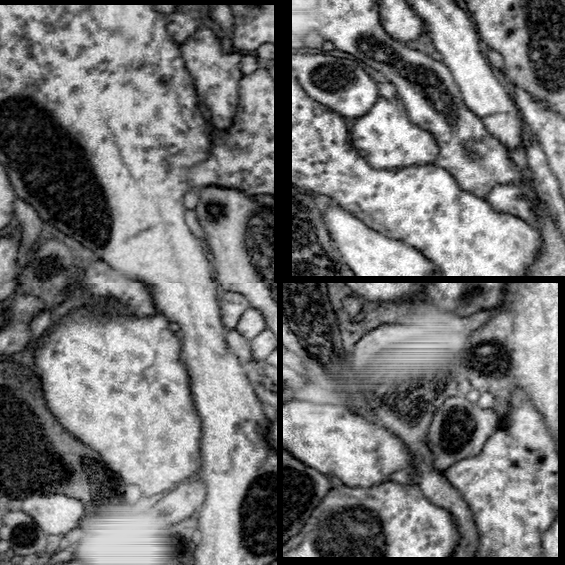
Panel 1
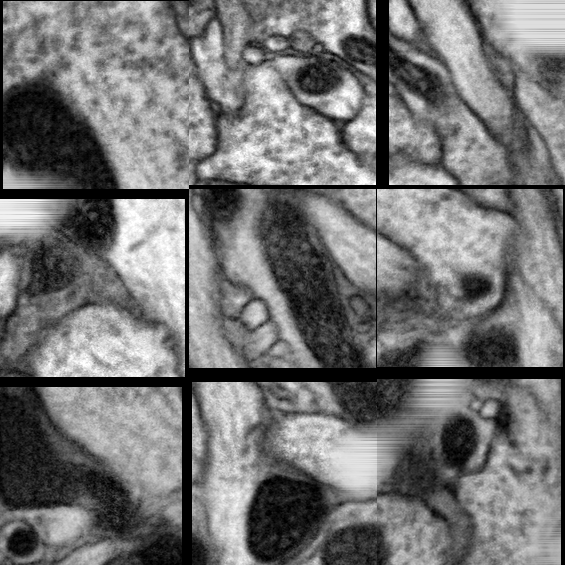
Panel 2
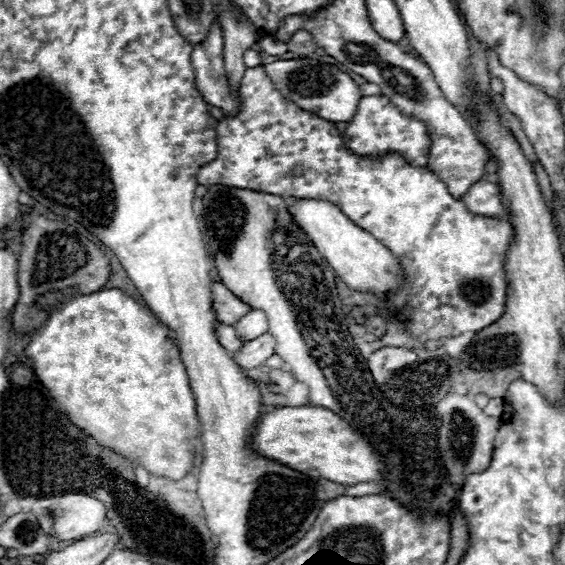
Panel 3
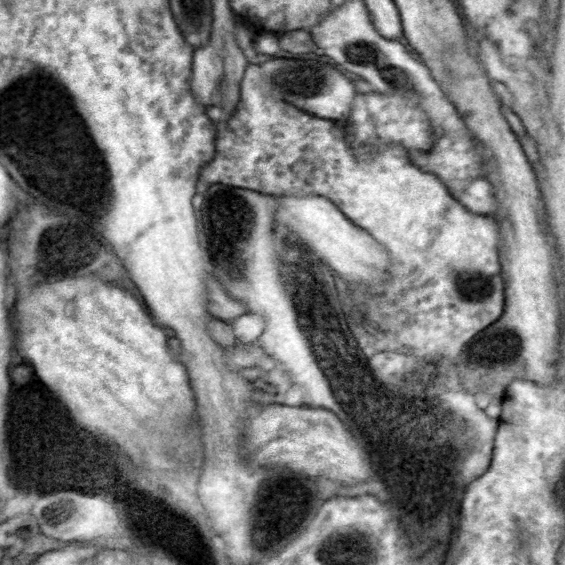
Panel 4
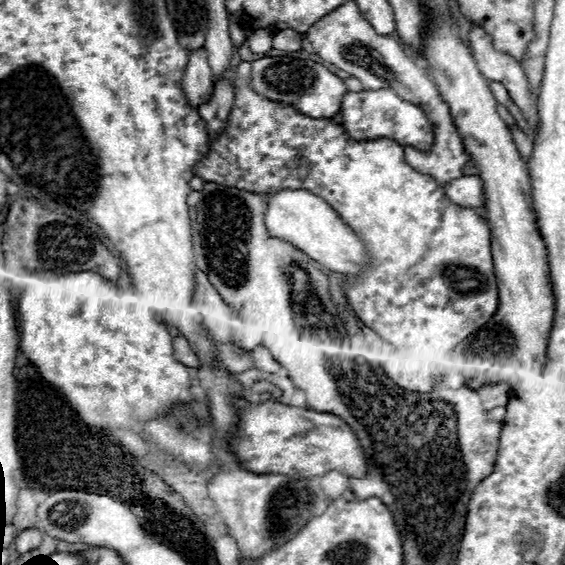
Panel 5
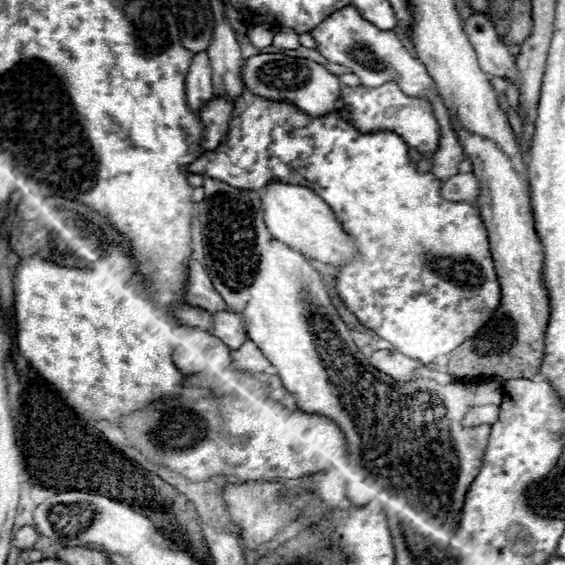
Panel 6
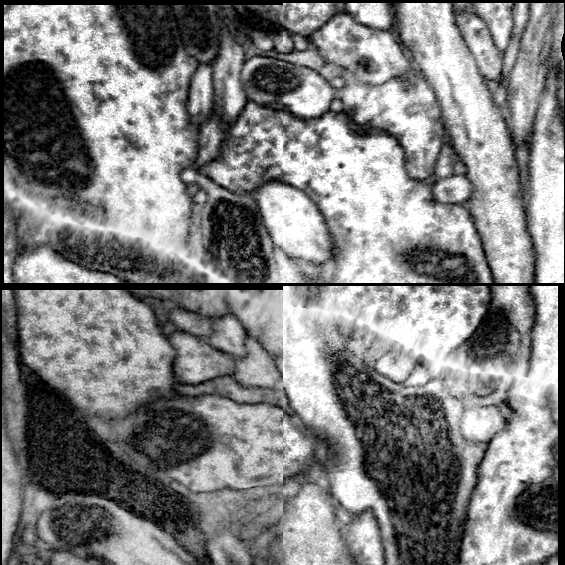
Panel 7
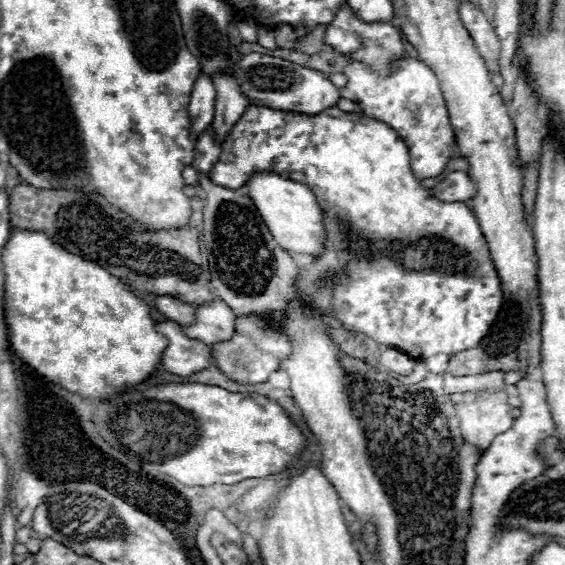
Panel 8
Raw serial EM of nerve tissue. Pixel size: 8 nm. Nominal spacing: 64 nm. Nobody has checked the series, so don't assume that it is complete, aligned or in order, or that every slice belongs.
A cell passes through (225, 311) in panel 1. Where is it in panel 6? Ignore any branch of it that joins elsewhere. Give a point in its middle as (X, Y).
(198, 291)

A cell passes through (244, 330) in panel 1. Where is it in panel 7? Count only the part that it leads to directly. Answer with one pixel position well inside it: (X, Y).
(228, 334)

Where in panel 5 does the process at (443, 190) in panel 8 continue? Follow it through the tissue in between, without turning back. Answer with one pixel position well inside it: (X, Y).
(466, 191)

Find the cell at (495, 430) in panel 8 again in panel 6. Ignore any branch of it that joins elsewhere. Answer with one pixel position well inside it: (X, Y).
(477, 416)

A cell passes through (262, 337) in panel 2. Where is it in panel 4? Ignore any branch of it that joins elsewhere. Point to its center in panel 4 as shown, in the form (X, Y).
(239, 357)

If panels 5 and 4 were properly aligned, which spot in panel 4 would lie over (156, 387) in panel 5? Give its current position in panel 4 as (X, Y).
(151, 386)

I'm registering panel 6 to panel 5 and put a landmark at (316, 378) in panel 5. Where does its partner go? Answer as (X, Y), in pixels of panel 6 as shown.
(307, 374)

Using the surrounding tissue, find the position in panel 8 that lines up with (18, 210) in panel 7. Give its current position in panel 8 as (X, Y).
(9, 207)

